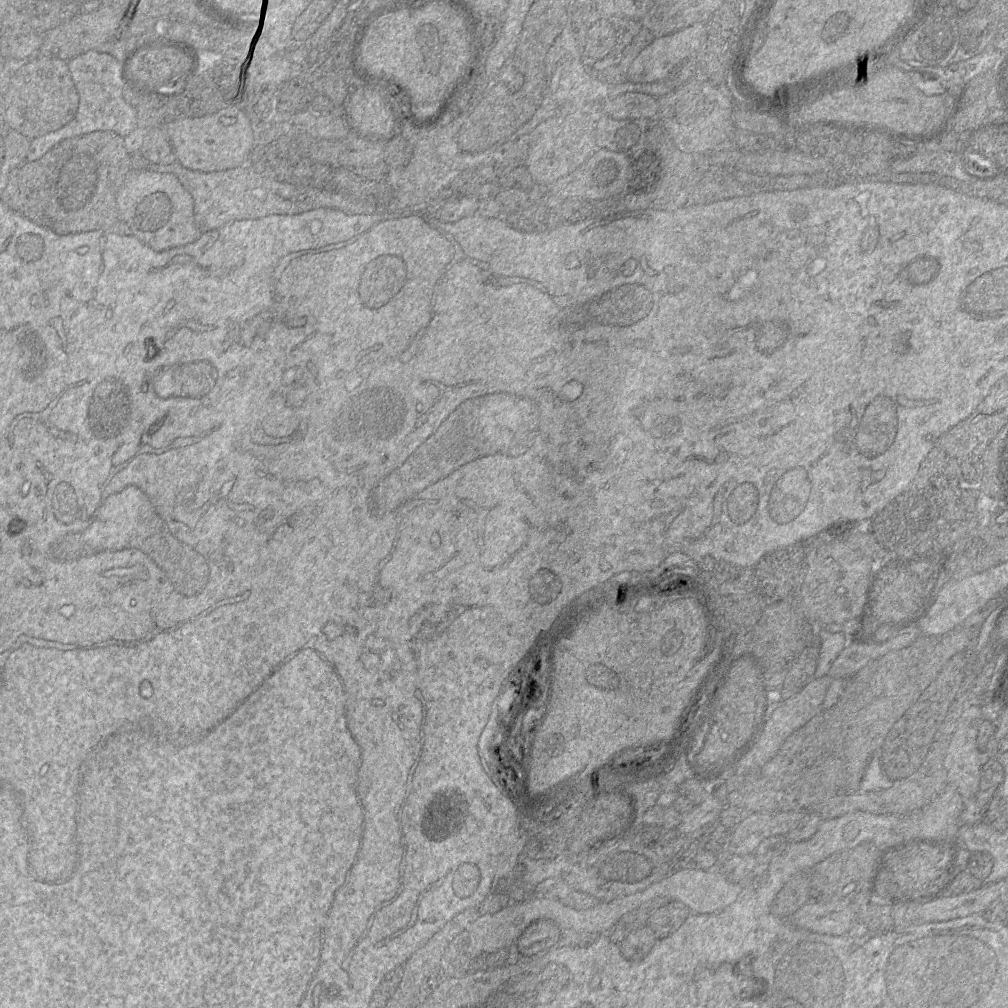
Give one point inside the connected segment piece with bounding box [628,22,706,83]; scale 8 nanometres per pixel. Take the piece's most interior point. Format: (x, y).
(654, 62)

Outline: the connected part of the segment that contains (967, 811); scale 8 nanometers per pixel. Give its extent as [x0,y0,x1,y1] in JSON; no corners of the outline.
[943,700,990,826]

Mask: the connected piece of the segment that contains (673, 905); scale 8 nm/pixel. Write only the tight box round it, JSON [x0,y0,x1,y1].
[647,901,690,940]

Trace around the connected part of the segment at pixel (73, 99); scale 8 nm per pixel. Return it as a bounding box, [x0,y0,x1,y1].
[3,55,79,140]

